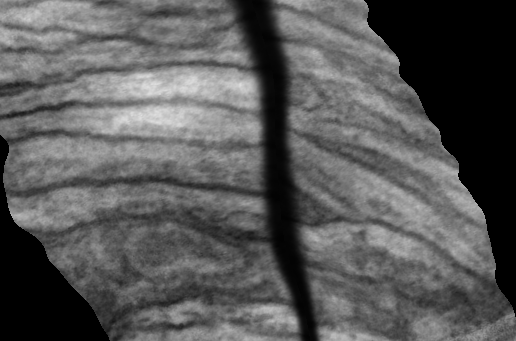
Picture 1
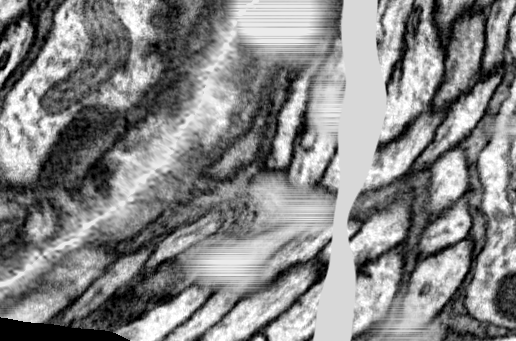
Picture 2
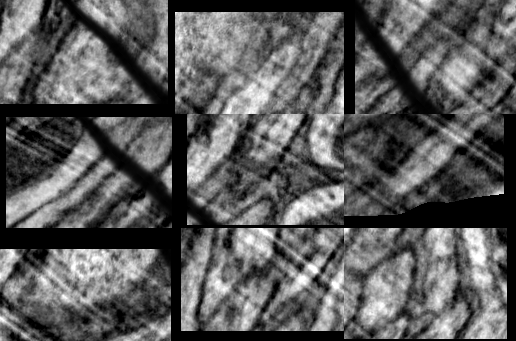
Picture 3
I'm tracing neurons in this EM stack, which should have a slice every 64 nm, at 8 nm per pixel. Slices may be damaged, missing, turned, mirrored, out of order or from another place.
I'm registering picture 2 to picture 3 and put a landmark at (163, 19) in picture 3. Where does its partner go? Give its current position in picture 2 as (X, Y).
(135, 44)

